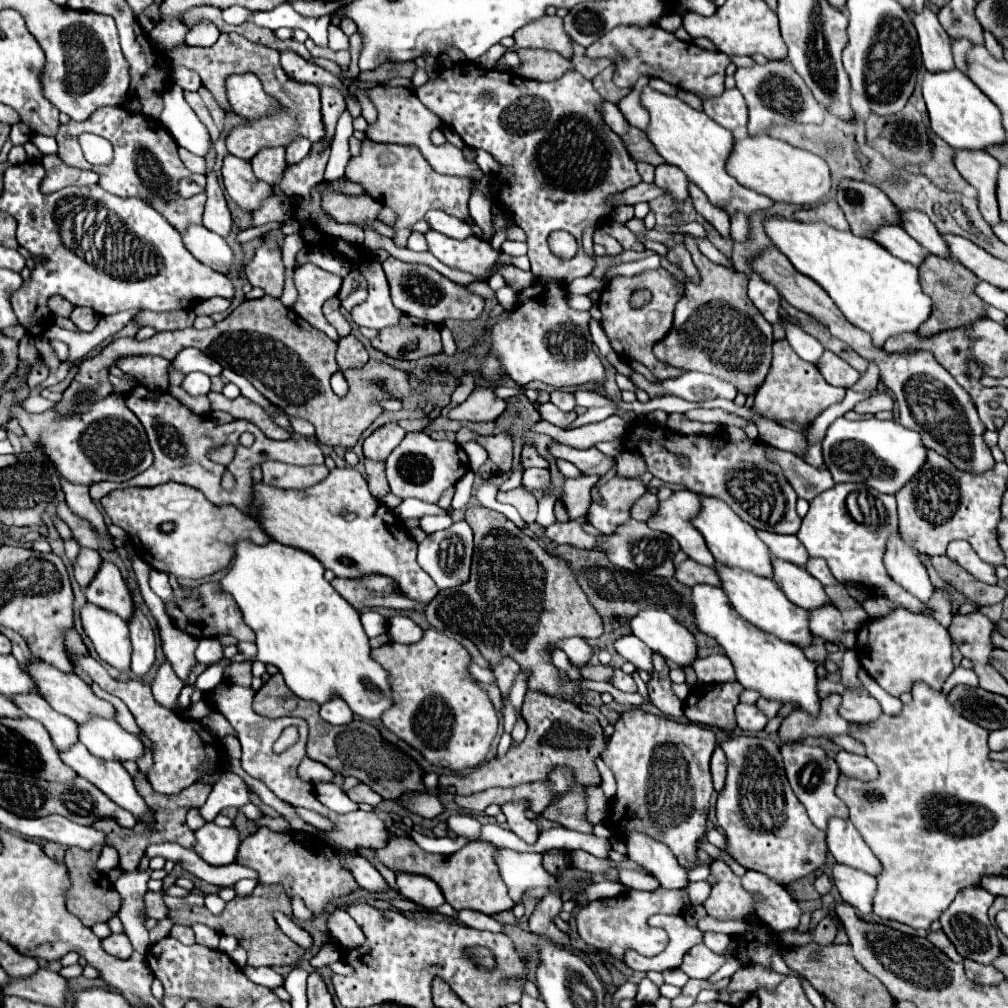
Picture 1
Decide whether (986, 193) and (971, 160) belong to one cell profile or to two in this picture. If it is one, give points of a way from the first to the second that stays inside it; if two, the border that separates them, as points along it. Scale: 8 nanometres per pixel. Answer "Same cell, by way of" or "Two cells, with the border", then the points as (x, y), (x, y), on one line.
Same cell, by way of (983, 177)

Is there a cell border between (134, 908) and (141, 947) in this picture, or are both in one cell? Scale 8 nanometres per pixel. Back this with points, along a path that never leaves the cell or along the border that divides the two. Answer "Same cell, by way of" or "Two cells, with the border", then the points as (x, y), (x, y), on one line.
Same cell, by way of (135, 928)

